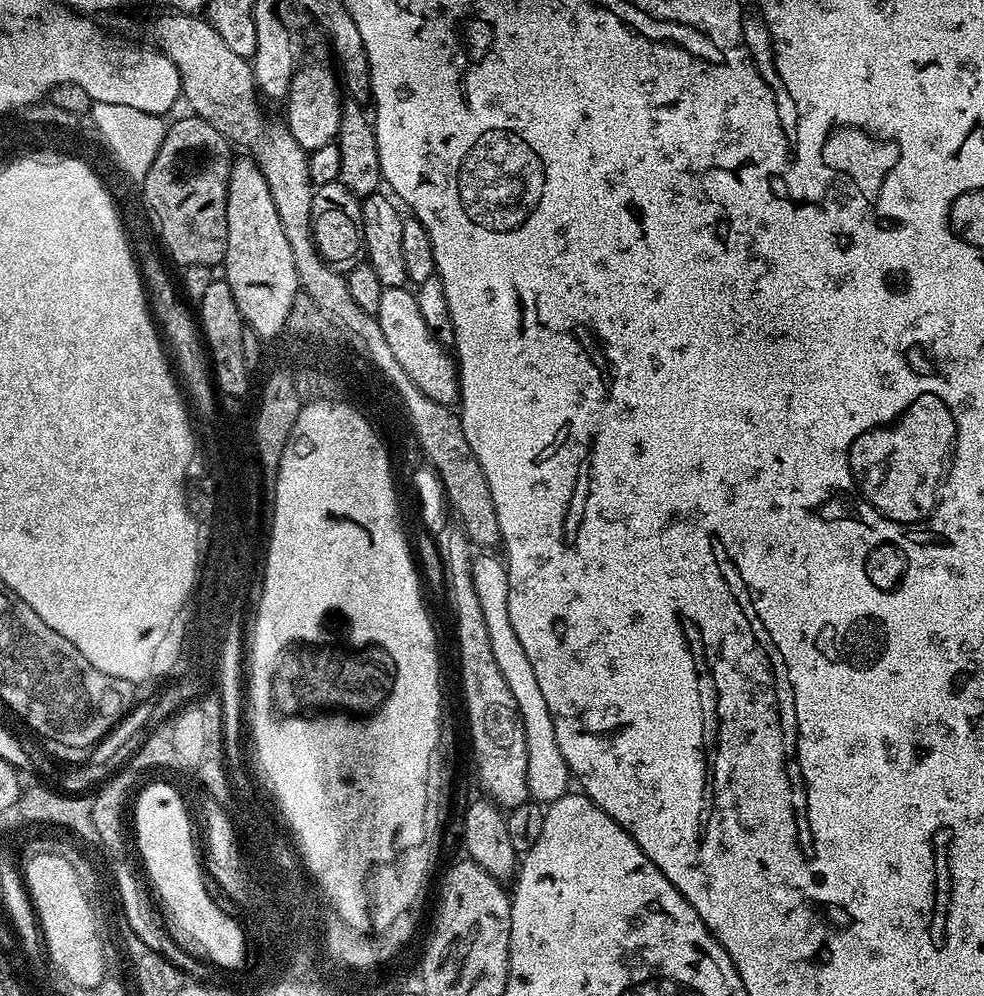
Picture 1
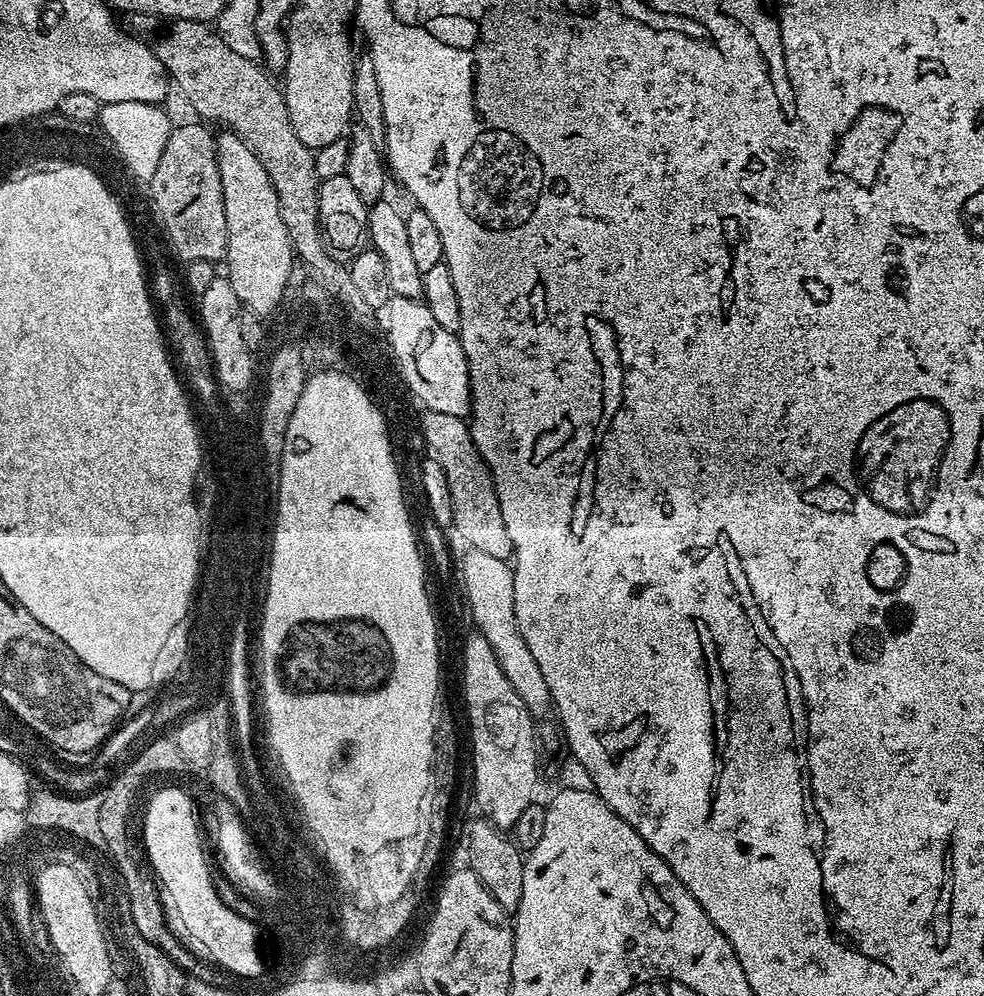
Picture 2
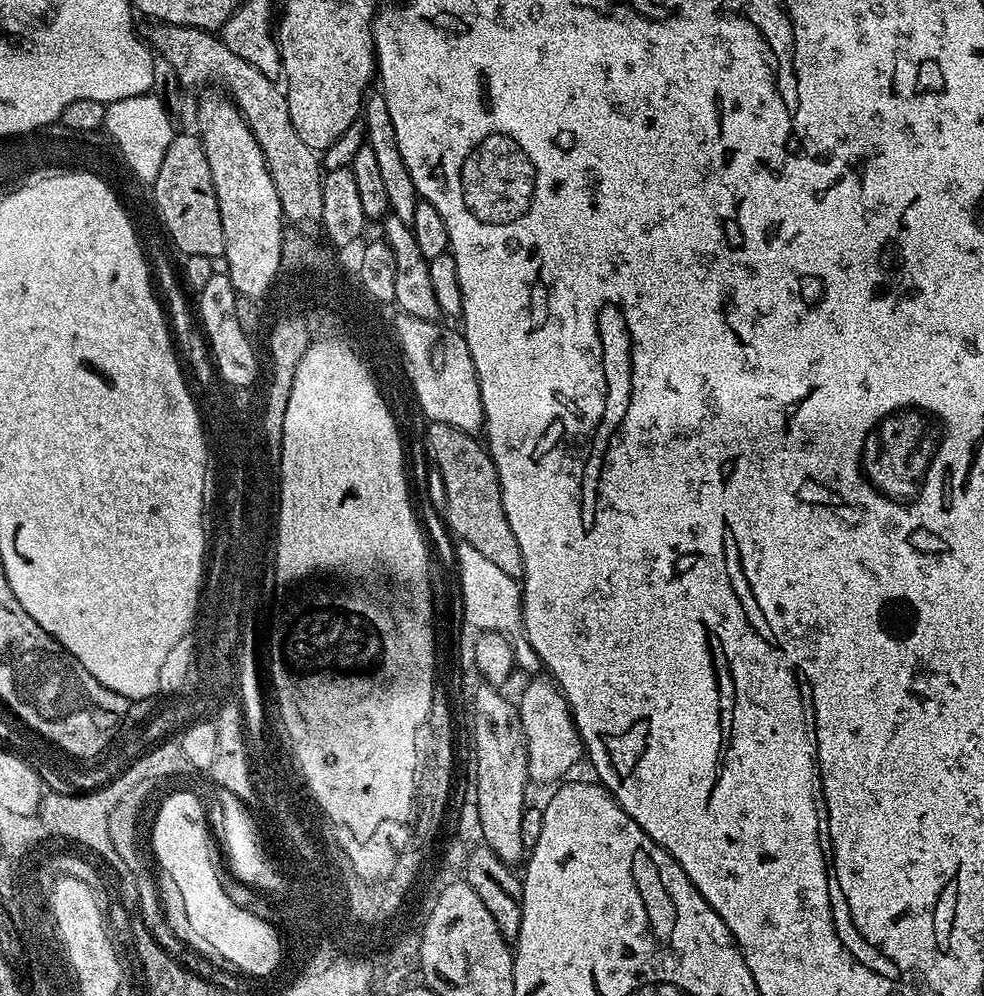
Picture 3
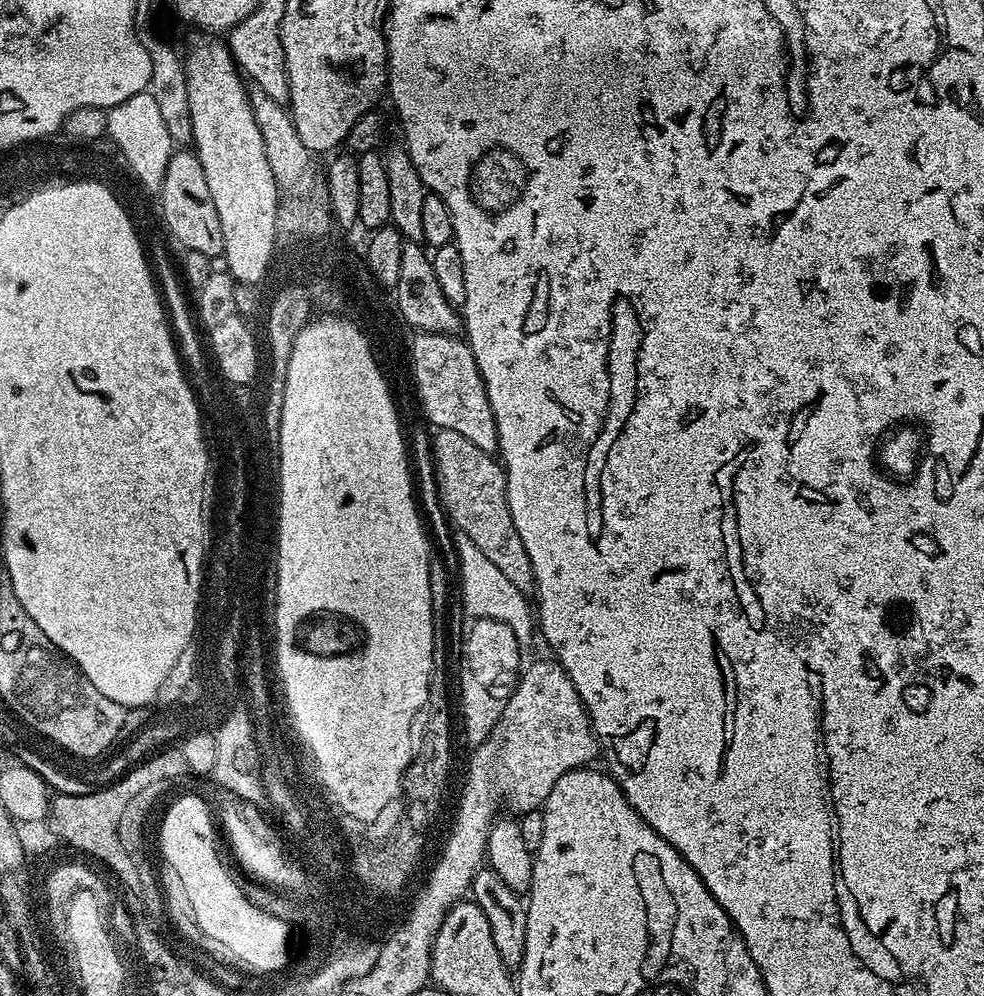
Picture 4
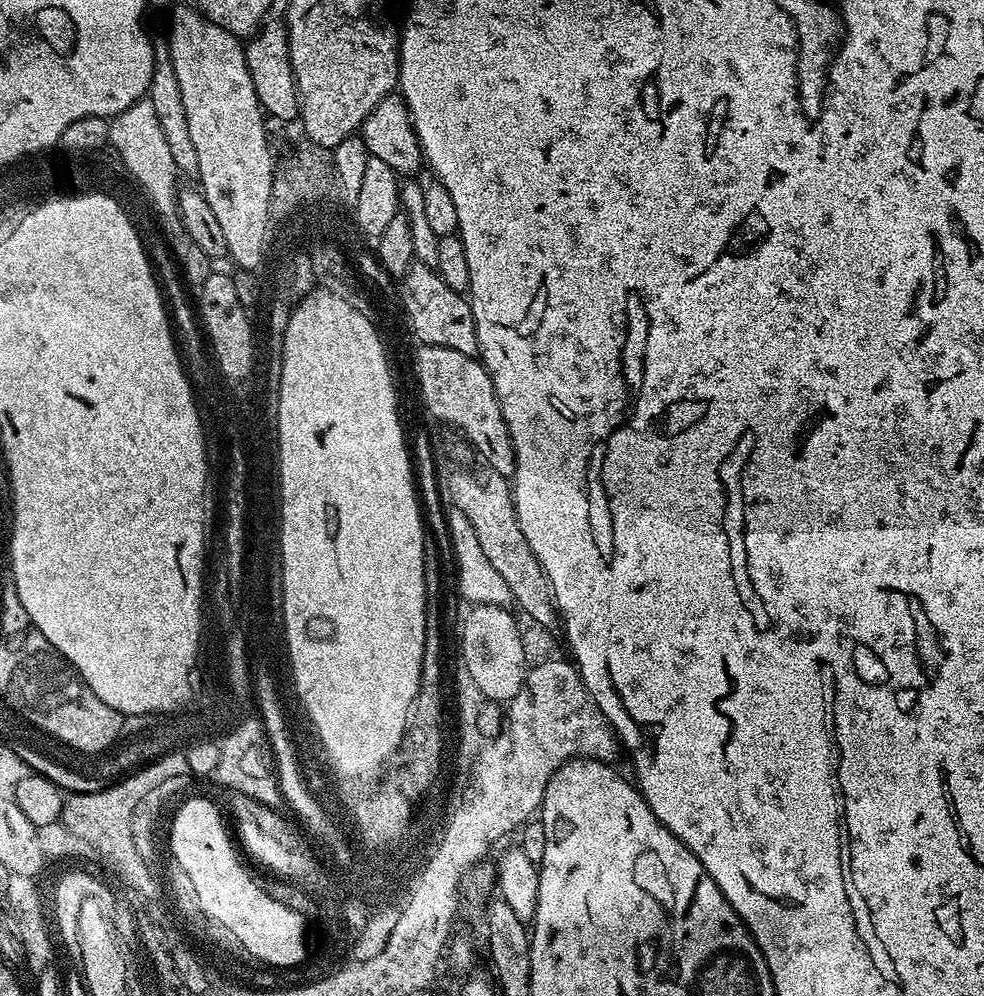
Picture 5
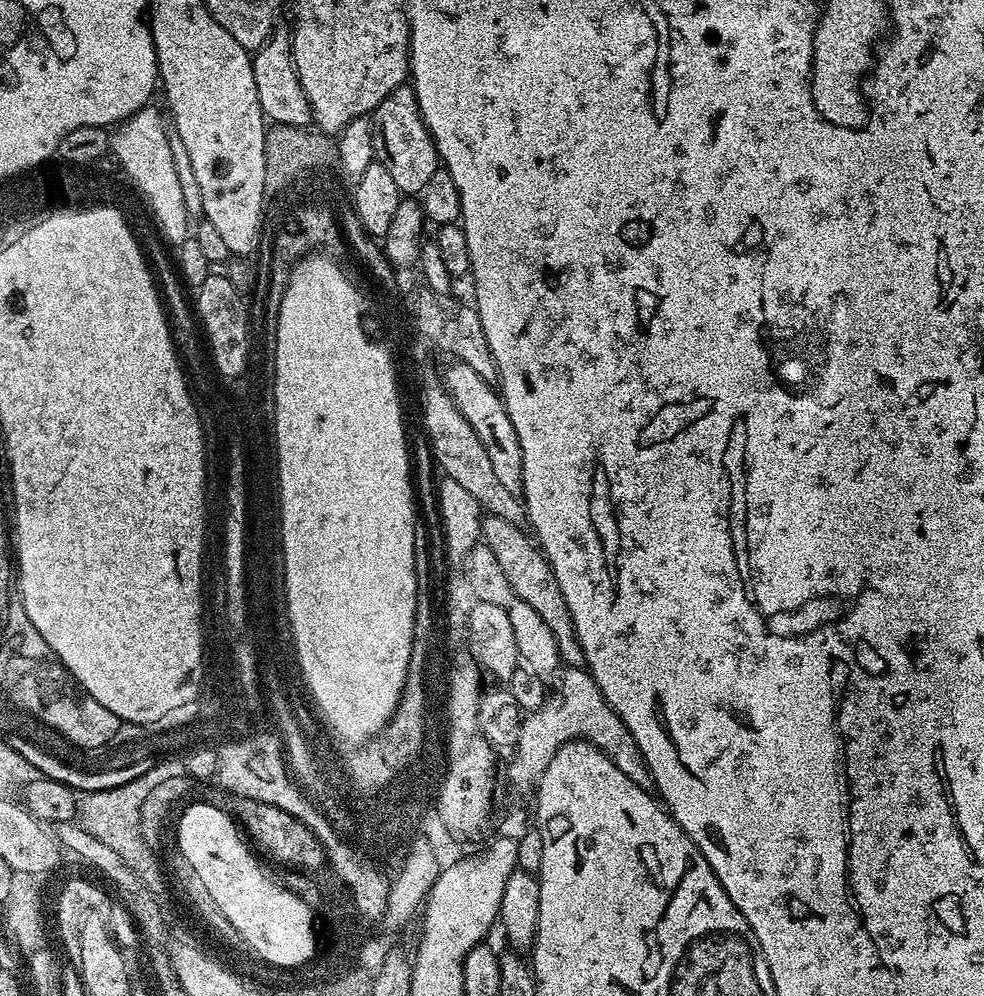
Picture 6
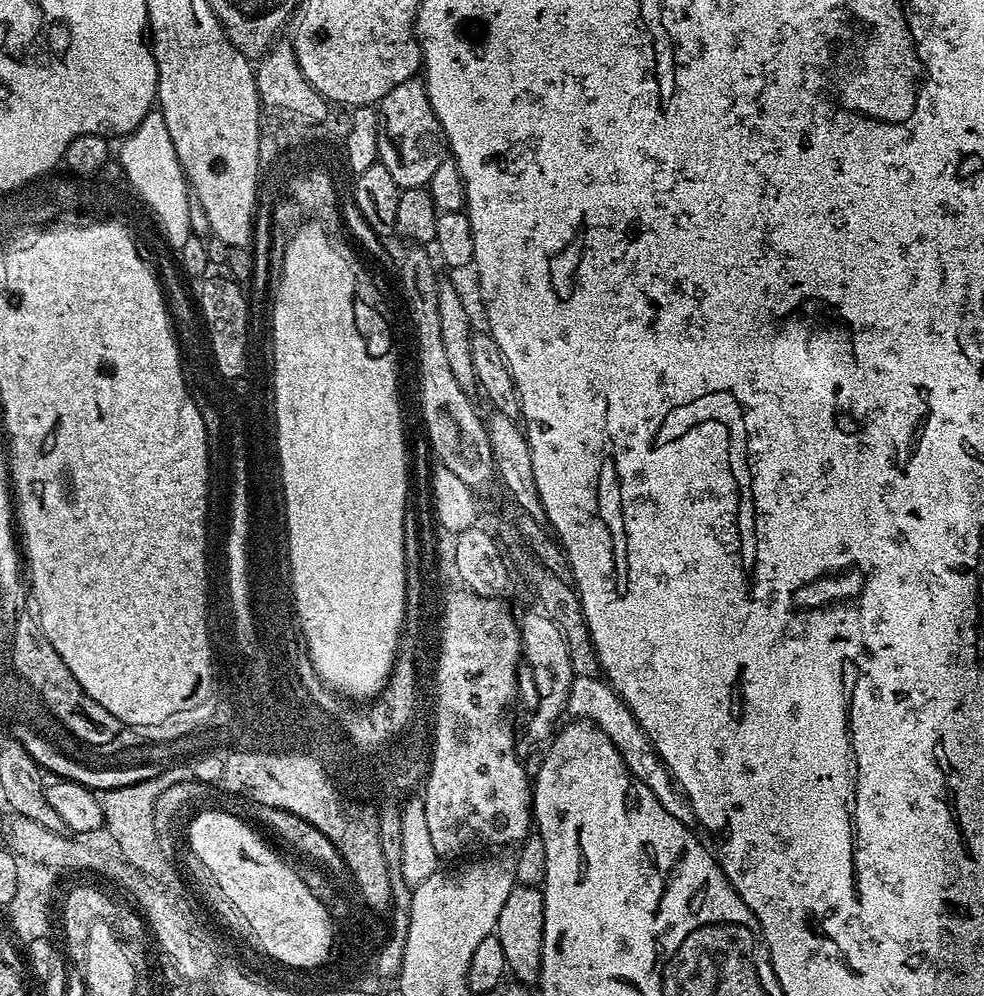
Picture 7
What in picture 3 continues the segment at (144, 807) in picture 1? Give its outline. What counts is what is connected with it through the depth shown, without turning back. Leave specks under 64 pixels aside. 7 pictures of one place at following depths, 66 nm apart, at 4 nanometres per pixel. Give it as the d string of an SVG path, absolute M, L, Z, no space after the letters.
M172 792L161 802L156 821L152 824L151 855L154 860L156 855L161 870L172 879L193 934L205 940L221 956L221 961L229 960L224 962L233 969L252 976L265 976L275 965L276 953L282 950L281 933L274 928L264 928L264 924L260 924L263 915L258 920L252 920L251 907L243 907L232 901L212 861L208 828L210 821L206 815L205 801L200 801L192 792Z

